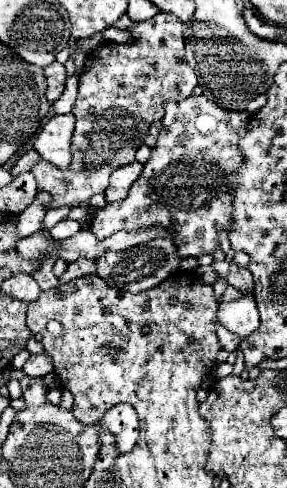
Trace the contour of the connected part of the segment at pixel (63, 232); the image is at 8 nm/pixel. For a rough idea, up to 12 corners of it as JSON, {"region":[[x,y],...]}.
{"region":[[63,218],[51,228],[53,238],[69,238],[79,226],[75,220]]}

